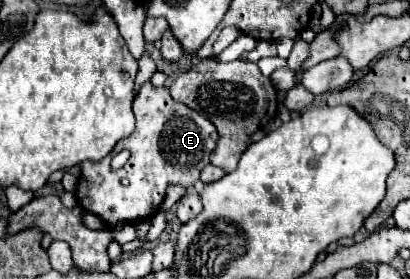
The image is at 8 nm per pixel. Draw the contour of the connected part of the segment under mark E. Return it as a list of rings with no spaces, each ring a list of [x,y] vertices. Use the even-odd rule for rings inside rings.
[[[145,81],[139,87],[133,101],[133,113],[137,127],[129,137],[121,139],[105,159],[81,163],[81,177],[75,193],[77,201],[85,211],[101,217],[109,229],[119,223],[151,219],[159,211],[171,185],[181,185],[185,189],[193,187],[195,181],[199,181],[203,167],[209,165],[209,153],[215,149],[219,137],[209,119],[187,105],[177,103],[169,95],[169,87],[155,87],[151,81]],[[123,149],[131,151],[131,157],[121,171],[113,173],[109,163]]]

